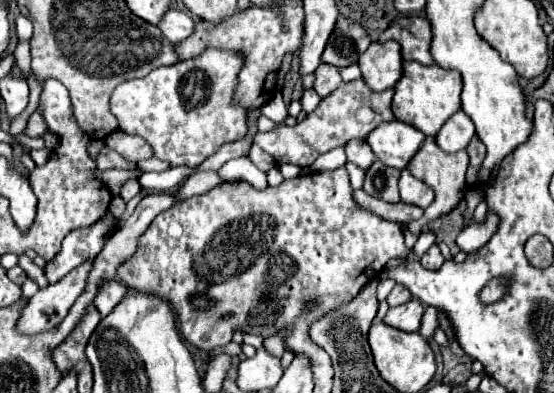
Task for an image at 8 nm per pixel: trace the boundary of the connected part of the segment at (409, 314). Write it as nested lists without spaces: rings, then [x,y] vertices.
[[[413,298],[397,308],[389,308],[383,322],[403,332],[417,332],[421,326],[421,316],[423,316],[423,304]]]

